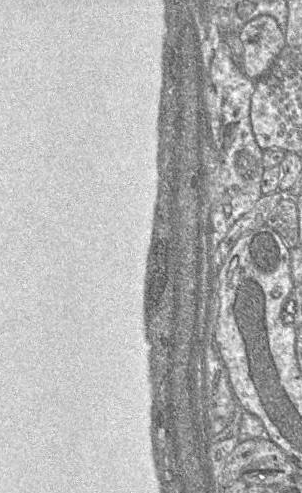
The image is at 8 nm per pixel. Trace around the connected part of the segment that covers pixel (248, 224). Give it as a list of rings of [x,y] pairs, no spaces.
[[[280,191],[263,194],[254,207],[231,226],[218,248],[215,250],[211,249],[212,292],[214,284],[220,283],[219,273],[221,267],[237,240],[245,233],[266,225],[270,213],[283,196],[285,194]]]

